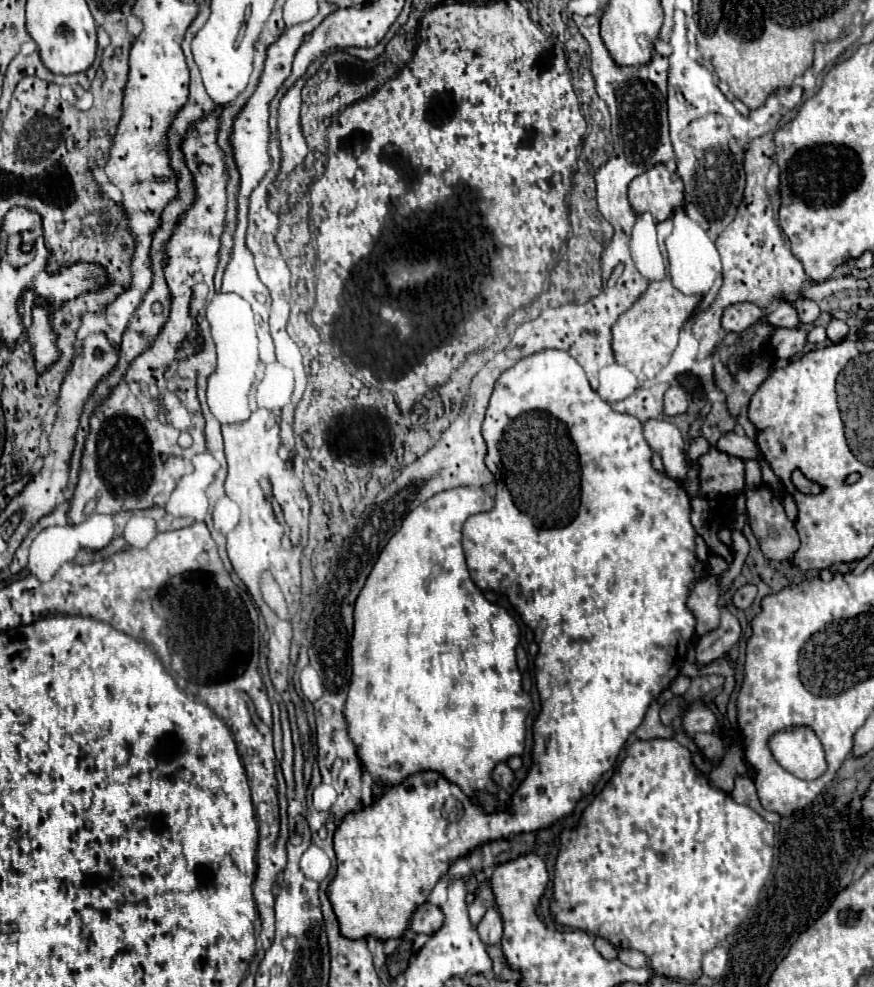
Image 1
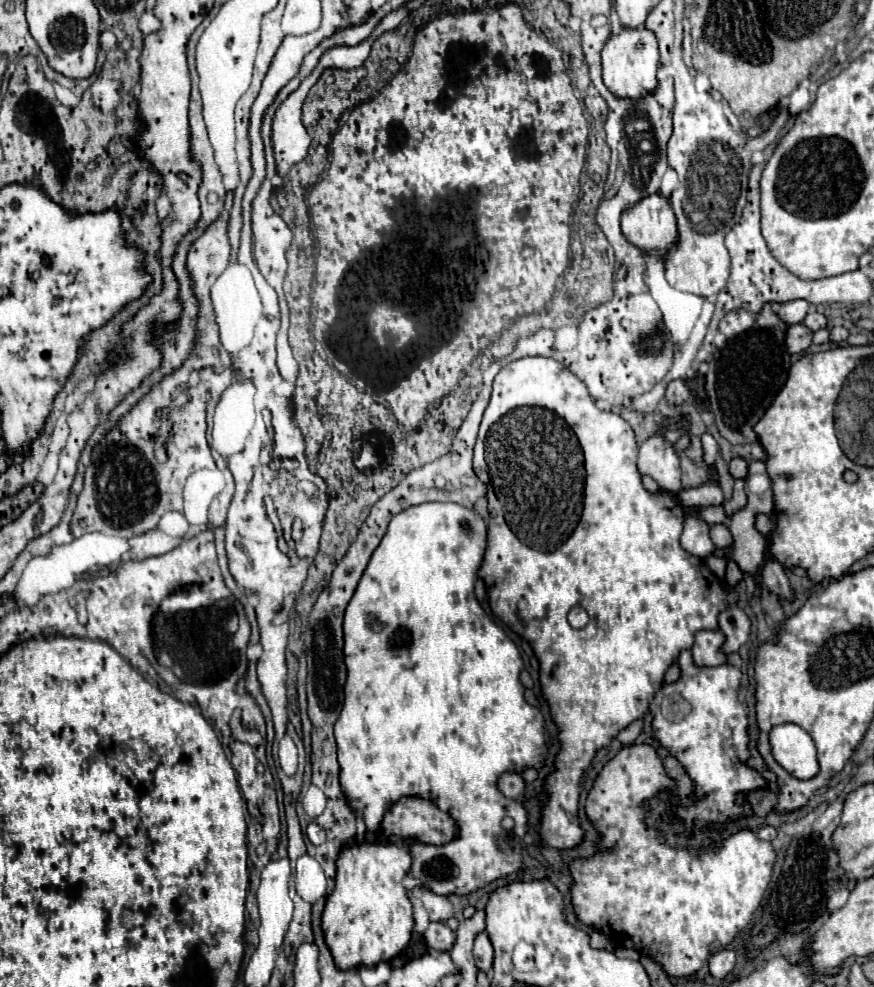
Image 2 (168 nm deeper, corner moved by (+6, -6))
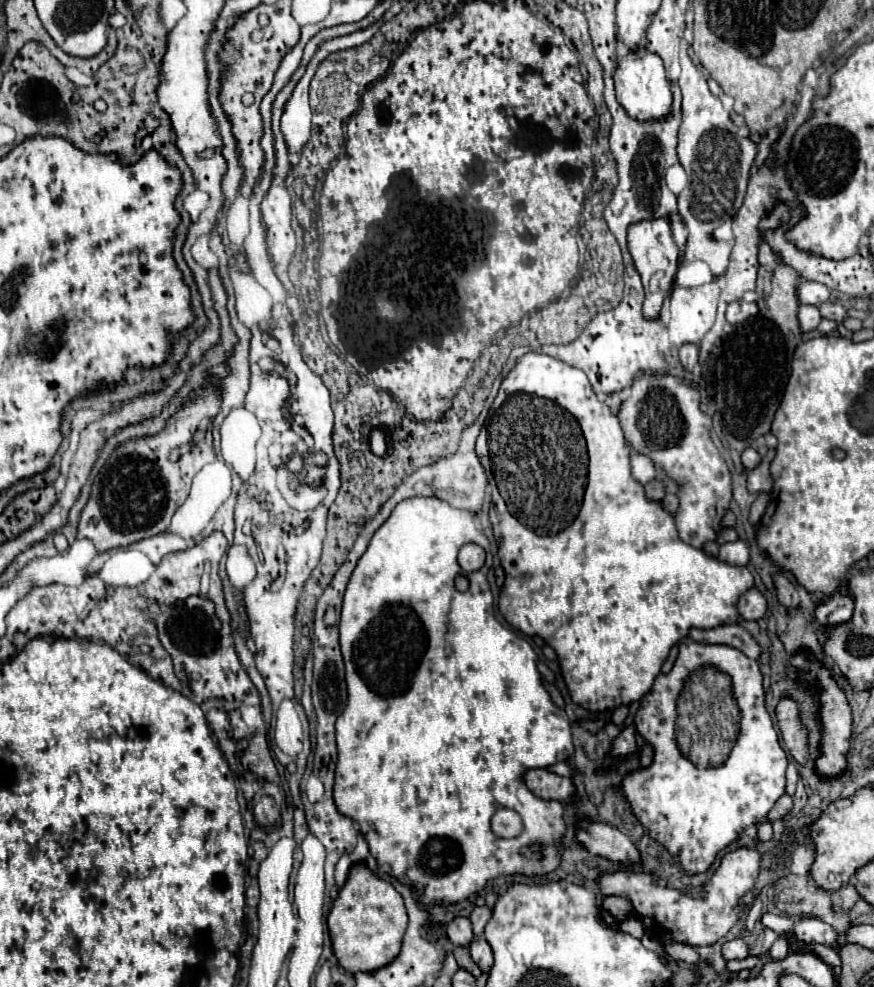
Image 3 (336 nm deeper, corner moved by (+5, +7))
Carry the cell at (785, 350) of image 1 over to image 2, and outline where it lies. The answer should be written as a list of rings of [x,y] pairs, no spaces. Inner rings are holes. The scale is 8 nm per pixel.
[[[792,324],[786,334],[786,346],[790,354],[804,352],[812,344],[812,330],[804,324]]]

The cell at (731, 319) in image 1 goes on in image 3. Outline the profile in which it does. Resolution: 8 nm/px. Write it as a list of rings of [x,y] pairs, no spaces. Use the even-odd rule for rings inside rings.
[[[735,301],[735,303],[731,303],[731,305],[727,307],[725,317],[727,317],[727,321],[729,321],[731,325],[735,325],[735,323],[741,323],[741,321],[749,319],[749,317],[751,317],[751,315],[755,315],[757,311],[759,311],[759,309],[757,309],[757,303]]]

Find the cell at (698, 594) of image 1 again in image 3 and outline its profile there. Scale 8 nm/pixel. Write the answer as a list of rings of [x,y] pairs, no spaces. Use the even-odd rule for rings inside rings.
[[[721,625],[715,629],[693,629],[693,631],[689,631],[689,637],[697,643],[735,647],[753,659],[757,659],[761,653],[759,645],[753,641],[753,637],[741,625]]]

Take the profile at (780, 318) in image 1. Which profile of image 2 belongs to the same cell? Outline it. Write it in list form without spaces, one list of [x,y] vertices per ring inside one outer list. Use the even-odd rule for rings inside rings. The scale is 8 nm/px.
[[[790,300],[790,302],[784,302],[784,304],[778,304],[778,316],[786,324],[798,324],[798,322],[804,320],[810,306],[812,304],[808,304],[806,300]]]

